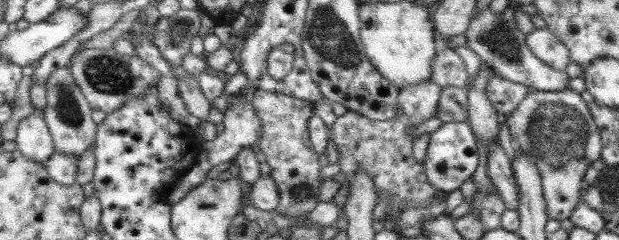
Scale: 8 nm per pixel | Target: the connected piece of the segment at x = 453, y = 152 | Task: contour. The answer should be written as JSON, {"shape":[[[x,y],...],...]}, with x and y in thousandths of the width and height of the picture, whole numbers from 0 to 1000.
{"shape":[[[716,508],[701,550],[696,550],[690,638],[683,671],[687,729],[696,771],[721,804],[745,783],[748,758],[763,746],[771,708],[774,646],[771,646],[771,583],[759,517],[753,508]]]}

